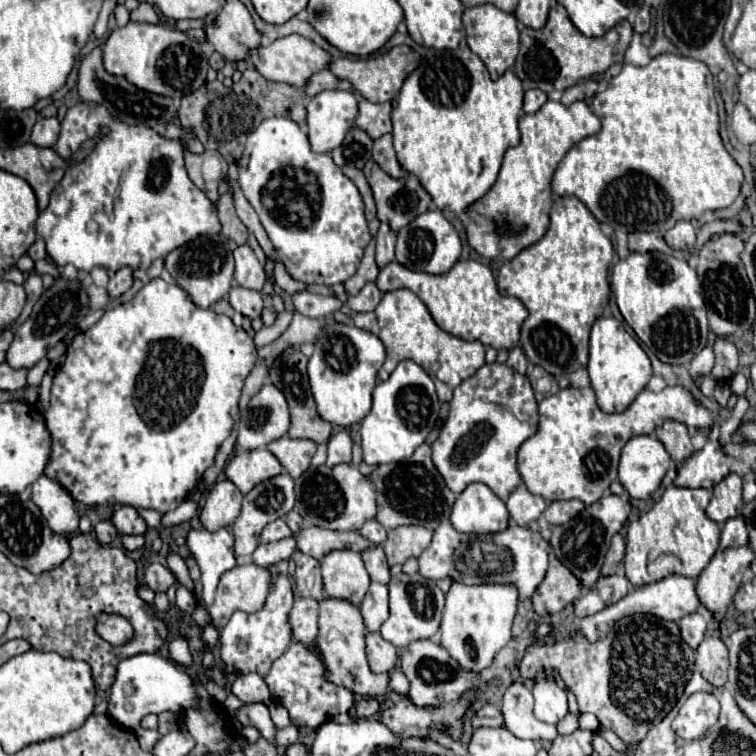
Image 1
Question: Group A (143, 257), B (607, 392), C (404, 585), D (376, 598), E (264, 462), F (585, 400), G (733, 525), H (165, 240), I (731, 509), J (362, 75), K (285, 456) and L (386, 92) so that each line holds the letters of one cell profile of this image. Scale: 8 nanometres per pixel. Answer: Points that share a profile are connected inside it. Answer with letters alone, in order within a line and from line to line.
A H
B
C
D
E
F
G
I
J L
K

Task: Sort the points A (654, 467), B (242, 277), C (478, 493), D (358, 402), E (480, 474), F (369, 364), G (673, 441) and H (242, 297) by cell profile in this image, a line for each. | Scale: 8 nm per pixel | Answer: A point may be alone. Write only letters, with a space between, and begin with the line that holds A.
A
B
C
D F
E
G
H

